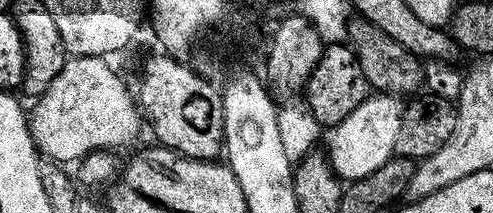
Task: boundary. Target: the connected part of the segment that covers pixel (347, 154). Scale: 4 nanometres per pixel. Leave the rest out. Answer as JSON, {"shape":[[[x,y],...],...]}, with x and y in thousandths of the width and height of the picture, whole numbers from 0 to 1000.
{"shape":[[[751,446],[742,474],[728,484],[696,577],[673,592],[663,624],[667,700],[663,732],[675,808],[694,854],[726,850],[753,803],[769,803],[777,765],[801,732],[801,648],[809,638],[809,577],[822,516],[815,460],[805,446]]]}

